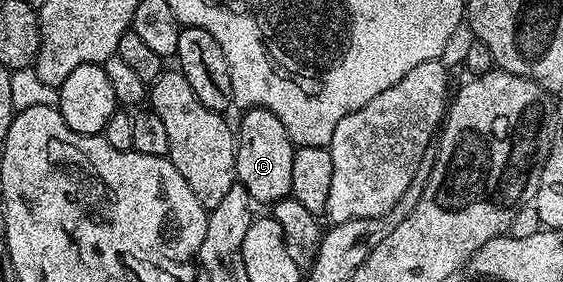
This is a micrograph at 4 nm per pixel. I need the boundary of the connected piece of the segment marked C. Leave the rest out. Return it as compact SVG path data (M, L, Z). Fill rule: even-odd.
M251 107L244 112L241 128L235 131L237 156L233 162L236 182L247 189L254 204L272 205L280 199L288 199L293 194L291 189L291 161L295 144L287 133L283 121L262 107Z

